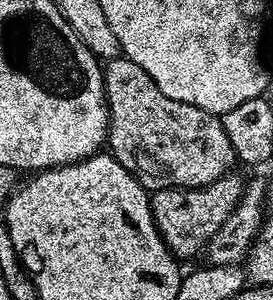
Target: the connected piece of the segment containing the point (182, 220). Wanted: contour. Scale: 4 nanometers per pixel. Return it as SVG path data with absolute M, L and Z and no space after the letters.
M229 173L205 187L164 187L151 192L156 228L177 260L192 259L207 248L218 229L222 229L226 217L236 210L240 198L244 196L245 186L245 180L240 180L236 173Z

